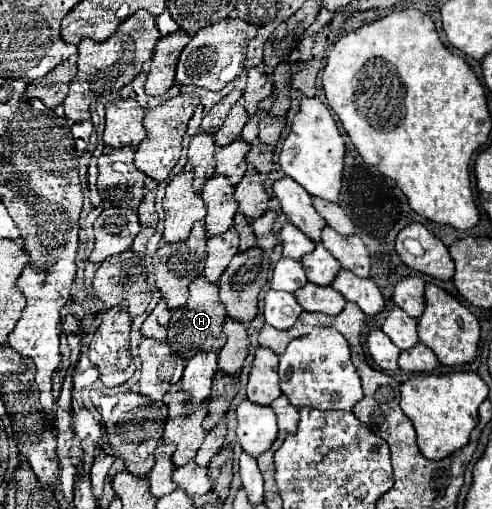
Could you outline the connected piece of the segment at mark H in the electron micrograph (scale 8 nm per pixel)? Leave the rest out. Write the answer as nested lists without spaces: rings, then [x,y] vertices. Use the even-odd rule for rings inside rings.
[[[197,277],[189,285],[189,299],[183,307],[173,311],[169,331],[167,331],[167,341],[171,343],[171,349],[177,351],[181,357],[193,357],[195,353],[201,351],[215,351],[225,345],[225,333],[223,333],[223,323],[225,323],[225,307],[221,305],[219,299],[219,285],[211,281],[203,281],[203,277]]]

